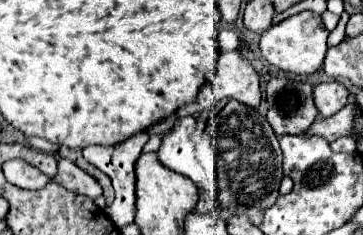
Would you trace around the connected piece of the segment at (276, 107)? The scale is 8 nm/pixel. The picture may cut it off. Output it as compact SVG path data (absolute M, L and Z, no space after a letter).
M275 76L267 82L267 122L277 136L305 134L317 118L309 82Z

